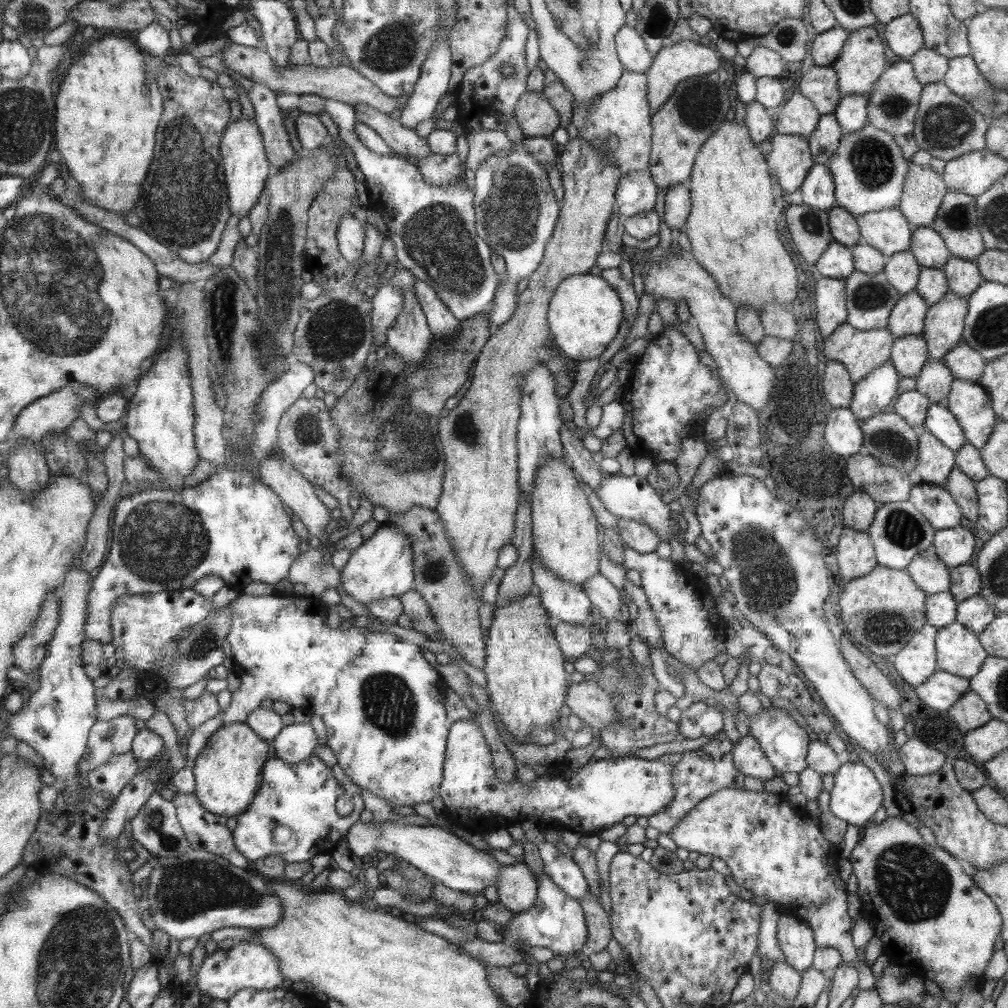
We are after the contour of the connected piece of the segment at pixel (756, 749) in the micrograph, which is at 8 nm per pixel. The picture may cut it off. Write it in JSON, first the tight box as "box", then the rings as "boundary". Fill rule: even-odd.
{"box":[732,736,776,781],"boundary":[[[750,736],[740,737],[733,745],[732,758],[734,766],[745,776],[757,778],[760,781],[775,777],[776,770],[764,754],[758,739]]]}

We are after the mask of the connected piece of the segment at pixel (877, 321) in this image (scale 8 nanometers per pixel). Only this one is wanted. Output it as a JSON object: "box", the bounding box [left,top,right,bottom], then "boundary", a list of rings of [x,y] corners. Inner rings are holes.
{"box":[846,271,902,330],"boundary":[[[855,271],[846,280],[848,324],[856,330],[886,329],[892,309],[902,296],[887,279],[887,274]]]}

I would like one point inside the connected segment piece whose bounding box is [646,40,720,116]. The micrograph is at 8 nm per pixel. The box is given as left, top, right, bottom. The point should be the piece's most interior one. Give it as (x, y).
(676, 62)

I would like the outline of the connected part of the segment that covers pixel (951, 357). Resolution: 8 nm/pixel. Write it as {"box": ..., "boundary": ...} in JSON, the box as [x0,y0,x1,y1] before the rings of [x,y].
{"box":[944,342,987,382],"boundary":[[[966,342],[947,353],[944,361],[956,379],[969,380],[970,382],[978,382],[987,366],[983,355],[975,348],[968,346]]]}

